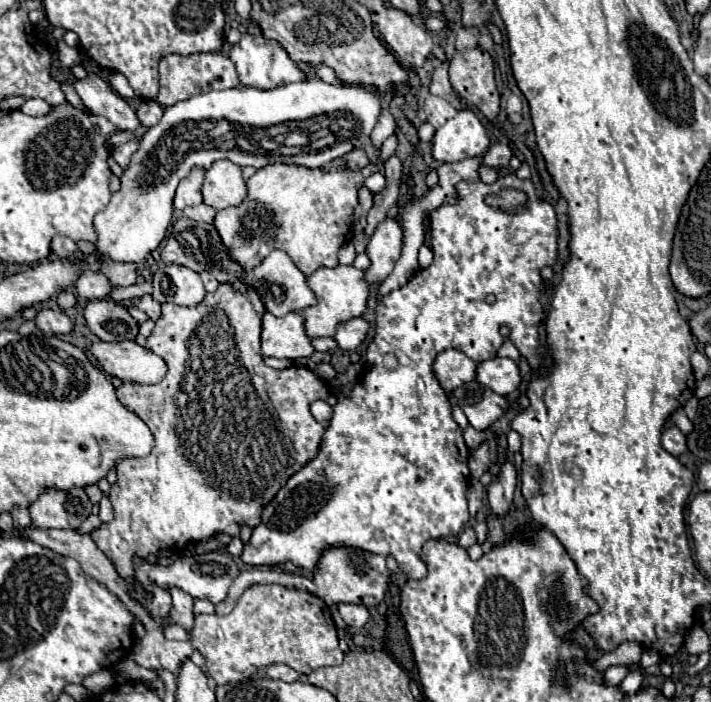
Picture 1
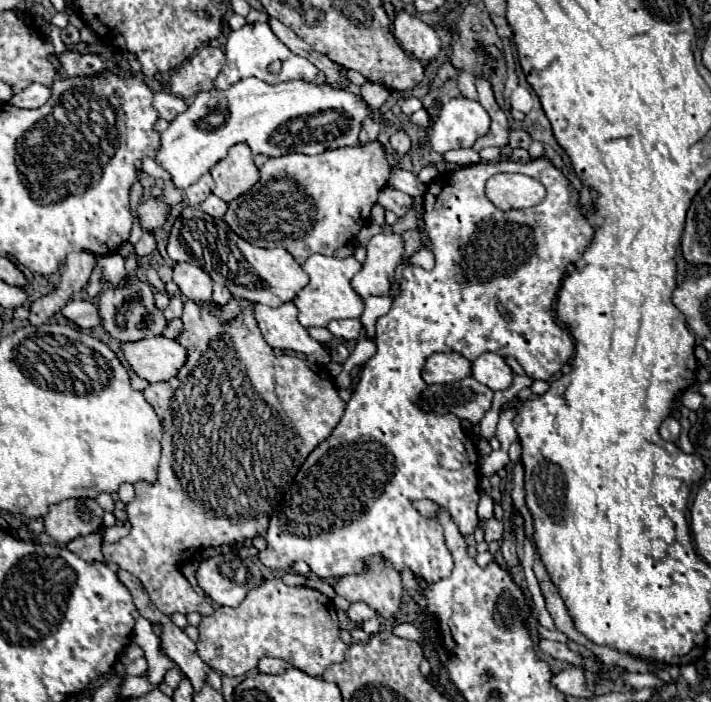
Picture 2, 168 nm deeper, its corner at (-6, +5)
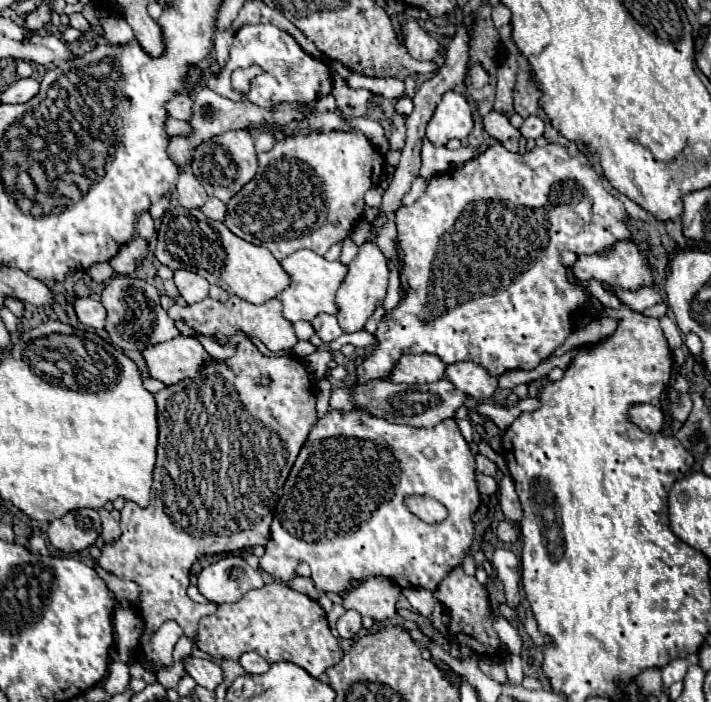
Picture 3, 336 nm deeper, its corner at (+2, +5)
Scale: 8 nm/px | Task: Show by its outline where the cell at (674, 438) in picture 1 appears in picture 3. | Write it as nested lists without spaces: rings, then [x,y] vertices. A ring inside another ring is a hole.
[[[634,404],[628,410],[630,422],[634,422],[644,432],[660,432],[664,424],[664,414],[652,404]]]

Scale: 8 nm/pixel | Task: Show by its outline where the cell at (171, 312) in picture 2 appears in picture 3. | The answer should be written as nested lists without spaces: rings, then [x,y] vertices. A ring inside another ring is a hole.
[[[230,296],[224,304],[216,302],[212,298],[206,298],[206,300],[198,302],[198,304],[192,304],[192,306],[174,304],[174,306],[170,306],[168,314],[174,320],[186,322],[198,334],[204,334],[204,336],[216,335],[219,338],[219,344],[223,346],[227,345],[229,341],[221,341],[221,338],[231,337],[231,333],[226,333],[226,329],[229,327],[234,328],[236,332],[244,332],[248,336],[256,336],[272,352],[290,350],[298,342],[298,338],[294,334],[294,328],[292,328],[292,322],[288,322],[282,316],[282,302],[278,298],[272,298],[272,300],[264,302],[264,304],[250,304],[250,302],[246,302],[246,300],[238,298],[238,296]]]

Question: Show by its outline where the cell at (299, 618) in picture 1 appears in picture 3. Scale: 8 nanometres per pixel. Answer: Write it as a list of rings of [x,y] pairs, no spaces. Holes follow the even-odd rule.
[[[276,582],[266,584],[260,590],[250,590],[240,602],[220,604],[214,614],[204,616],[200,620],[196,646],[218,660],[238,660],[244,652],[258,652],[270,664],[282,660],[294,662],[314,678],[342,658],[338,640],[330,634],[320,604],[290,586]]]

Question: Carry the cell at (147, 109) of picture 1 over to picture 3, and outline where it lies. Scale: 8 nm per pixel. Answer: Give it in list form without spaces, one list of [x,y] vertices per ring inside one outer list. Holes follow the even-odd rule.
[[[178,94],[168,102],[168,114],[178,120],[188,120],[192,118],[192,98],[188,94]]]

